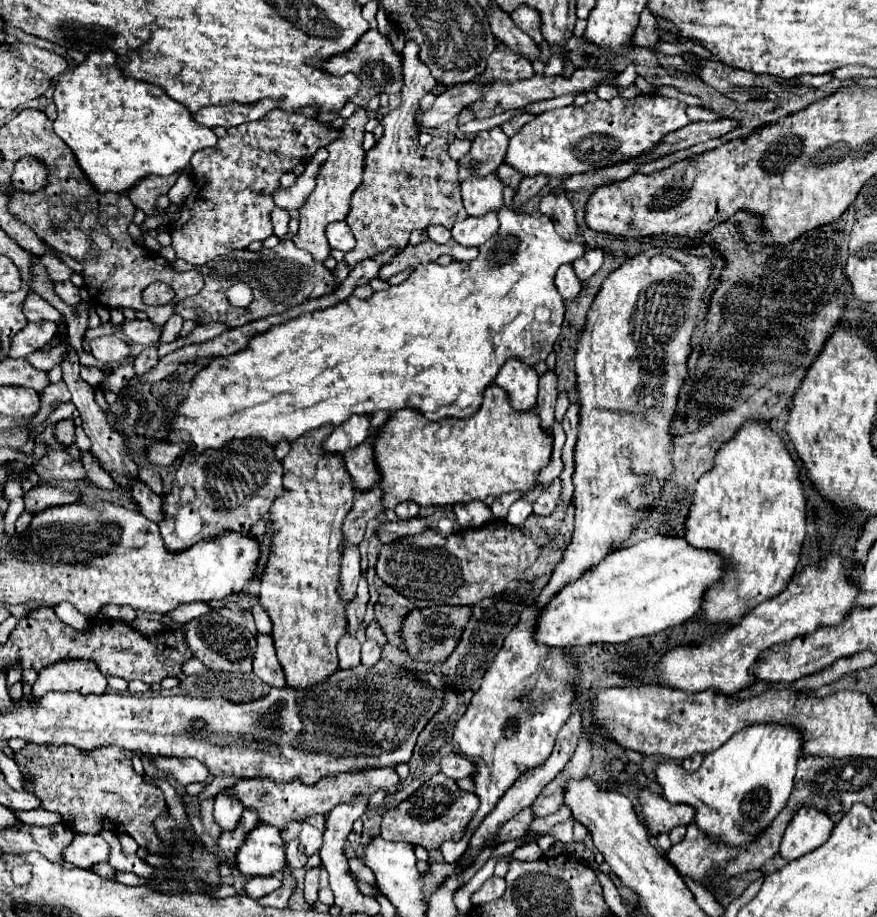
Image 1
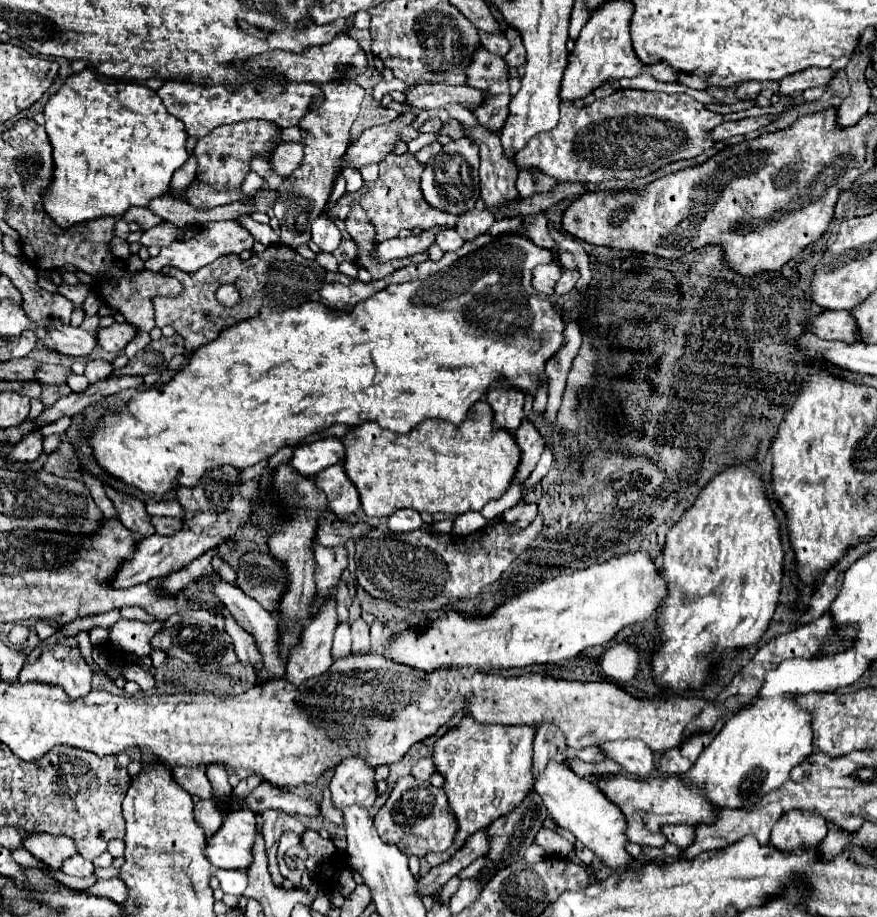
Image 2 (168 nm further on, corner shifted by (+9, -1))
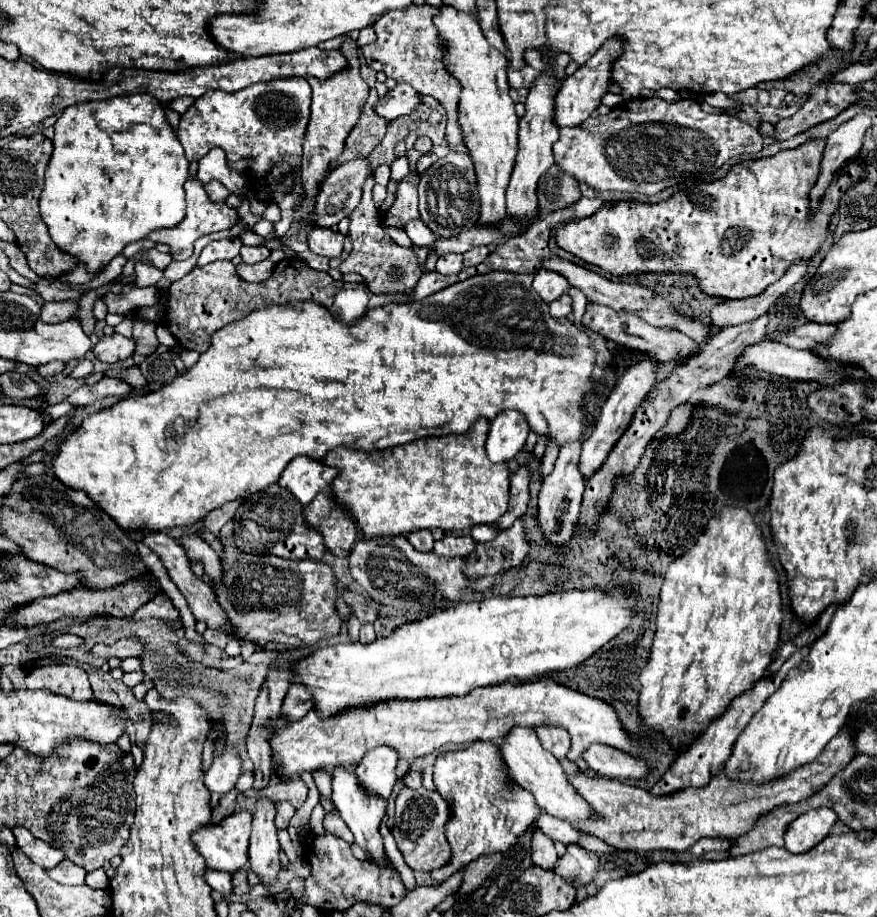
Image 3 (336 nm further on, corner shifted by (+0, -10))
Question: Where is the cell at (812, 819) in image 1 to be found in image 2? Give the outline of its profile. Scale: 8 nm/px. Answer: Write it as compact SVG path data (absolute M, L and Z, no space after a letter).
M791 810L775 822L771 830L771 844L781 852L803 852L817 846L827 834L827 820L815 812Z

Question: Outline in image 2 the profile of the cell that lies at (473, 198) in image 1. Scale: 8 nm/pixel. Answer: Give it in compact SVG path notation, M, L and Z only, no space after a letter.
M473 208L473 210L469 210L469 214L459 216L455 230L459 230L459 236L469 242L469 240L485 234L493 222L495 222L495 218L491 218L489 208L479 208L479 210Z

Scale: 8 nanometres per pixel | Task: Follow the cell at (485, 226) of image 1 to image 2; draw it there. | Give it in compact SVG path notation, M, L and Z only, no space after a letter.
M447 228L447 230L443 230L439 236L437 236L437 240L435 240L435 244L443 250L443 252L455 252L455 250L459 250L465 242L463 242L463 238L459 238L459 234L451 228Z

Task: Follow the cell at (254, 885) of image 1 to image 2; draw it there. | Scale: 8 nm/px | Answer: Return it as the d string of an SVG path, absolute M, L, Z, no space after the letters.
M215 870L215 876L225 894L241 896L243 888L247 888L247 874L239 870Z

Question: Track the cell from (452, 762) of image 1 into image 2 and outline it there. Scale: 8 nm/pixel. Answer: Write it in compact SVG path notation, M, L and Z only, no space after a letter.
M419 758L415 762L415 766L411 768L411 774L417 778L417 780L429 780L429 776L435 772L433 768L433 762L431 758Z

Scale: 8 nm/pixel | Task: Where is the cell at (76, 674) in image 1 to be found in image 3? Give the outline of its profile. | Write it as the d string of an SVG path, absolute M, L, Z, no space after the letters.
M42 665L26 675L28 689L48 689L52 693L70 697L74 701L92 701L94 691L86 669L78 665Z

